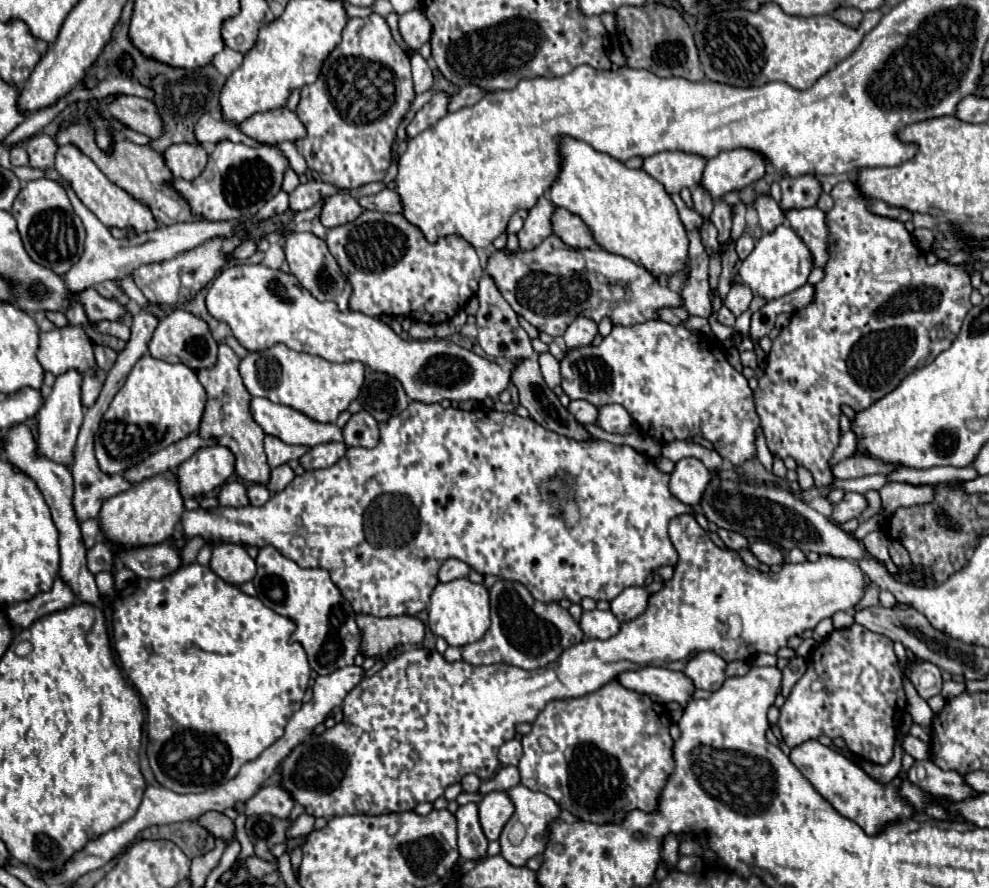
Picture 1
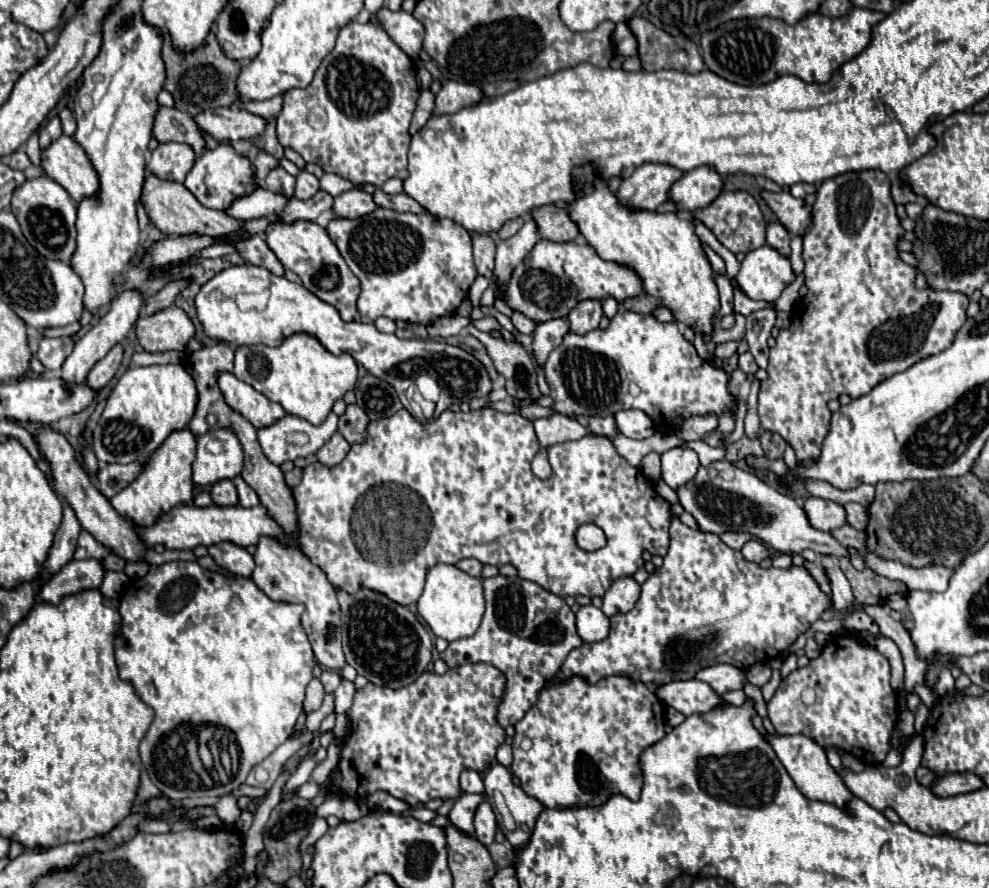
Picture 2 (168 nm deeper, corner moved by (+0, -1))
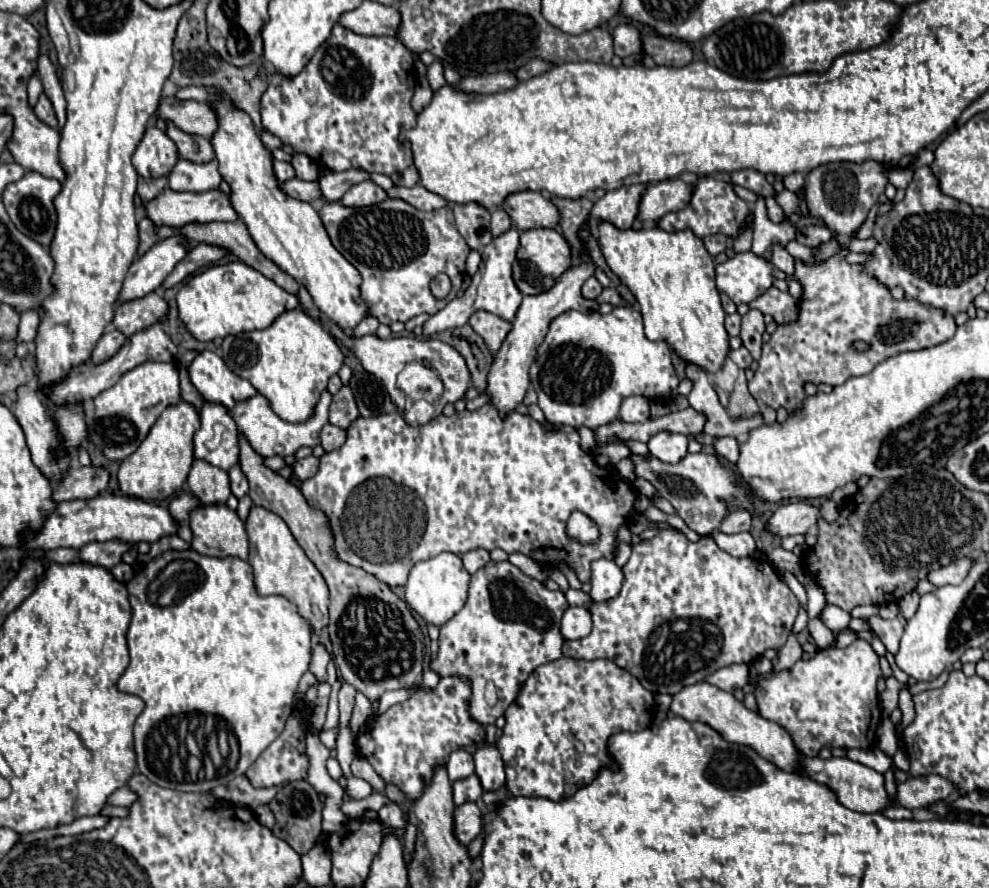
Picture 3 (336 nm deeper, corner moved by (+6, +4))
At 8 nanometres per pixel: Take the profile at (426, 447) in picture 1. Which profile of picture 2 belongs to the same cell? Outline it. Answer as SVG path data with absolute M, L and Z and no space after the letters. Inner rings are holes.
M482 408L482 410L470 410L470 412L450 412L444 410L438 418L426 420L426 422L418 422L408 410L398 410L394 416L390 418L382 418L376 422L370 422L368 426L368 434L366 434L366 442L362 444L352 444L348 456L334 468L326 468L320 462L312 462L304 468L302 474L302 482L298 486L292 488L294 500L296 500L296 514L298 514L298 532L296 536L286 534L284 528L266 512L266 508L260 504L256 508L242 508L242 506L208 506L208 508L198 508L198 506L176 506L172 508L168 514L160 516L158 522L150 528L136 528L146 546L156 546L156 544L164 544L166 548L174 548L174 550L194 550L196 546L212 546L212 544L220 544L220 542L232 542L236 546L248 548L248 546L256 546L260 536L270 536L278 542L282 542L284 546L296 546L300 548L300 552L316 566L320 566L330 584L338 590L344 590L348 594L356 594L356 590L360 588L368 588L368 590L376 590L378 594L384 594L386 598L390 598L396 604L408 606L418 602L422 590L424 590L424 578L428 574L428 570L436 564L456 564L462 558L476 558L482 564L492 564L492 566L502 566L502 564L512 564L518 570L520 578L526 578L538 586L542 586L544 590L566 598L566 596L604 596L608 586L612 586L612 582L616 578L626 578L626 576L634 576L638 568L642 568L642 552L648 550L652 556L664 556L668 552L668 528L670 528L670 520L674 518L670 512L670 502L664 500L654 484L642 474L640 468L630 466L614 448L614 444L608 438L598 438L598 436L584 436L580 440L572 440L572 442L562 442L562 444L554 444L548 448L548 460L552 466L552 474L546 480L540 480L538 476L532 474L530 470L530 462L534 458L534 454L538 452L538 438L534 434L534 426L530 420L522 418L520 414L502 414L496 412L492 408ZM582 524L594 524L598 526L604 534L606 534L606 546L596 550L596 552L586 552L576 544L576 530Z

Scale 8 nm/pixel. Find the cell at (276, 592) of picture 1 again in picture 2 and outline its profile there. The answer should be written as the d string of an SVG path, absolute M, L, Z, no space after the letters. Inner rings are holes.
M266 536L260 538L254 552L254 560L256 568L252 572L252 580L270 600L288 604L302 602L306 606L306 612L302 614L302 626L312 644L318 664L330 670L342 670L346 666L342 650L342 618L336 600L336 590L328 582L326 574L318 566L314 566L298 548L282 546L278 540Z

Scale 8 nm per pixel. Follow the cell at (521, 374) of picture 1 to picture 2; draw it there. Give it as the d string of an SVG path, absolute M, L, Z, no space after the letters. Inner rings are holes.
M473 325L468 326L468 330L486 346L496 370L506 378L506 390L512 398L536 402L536 398L542 396L536 382L534 362L520 344L502 338L496 340L490 334L476 330Z

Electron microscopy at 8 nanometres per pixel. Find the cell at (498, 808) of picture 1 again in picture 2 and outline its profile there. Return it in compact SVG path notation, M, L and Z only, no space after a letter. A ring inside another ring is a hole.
M484 800L478 810L476 810L476 816L474 816L474 828L476 828L476 838L478 842L482 842L484 846L490 846L494 842L494 836L496 836L496 828L498 828L498 822L496 822L496 814L492 810L492 804L488 800Z

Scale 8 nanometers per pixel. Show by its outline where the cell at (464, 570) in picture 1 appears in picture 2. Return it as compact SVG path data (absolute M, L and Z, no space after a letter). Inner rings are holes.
M468 558L468 560L460 560L460 562L456 564L456 568L464 570L464 572L466 572L466 574L470 574L470 576L476 576L476 578L480 578L482 564L480 564L478 560L474 560L474 558Z

